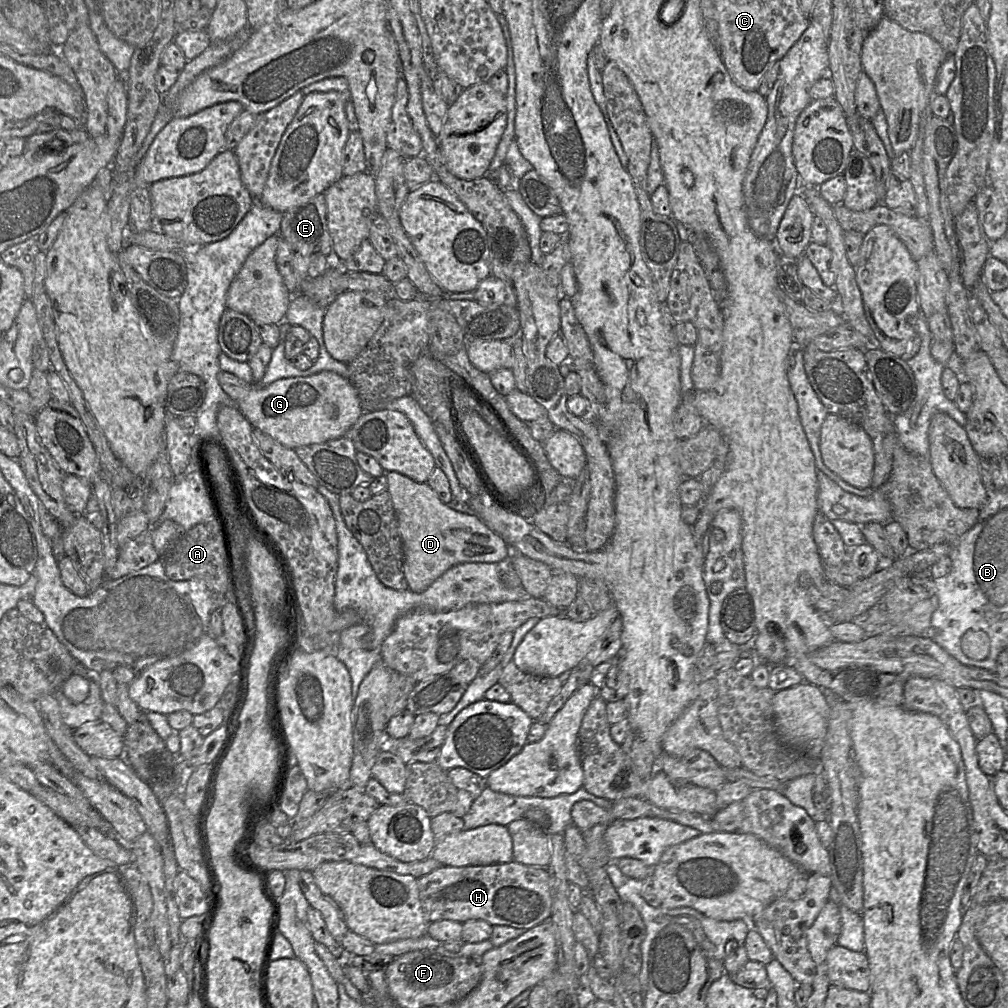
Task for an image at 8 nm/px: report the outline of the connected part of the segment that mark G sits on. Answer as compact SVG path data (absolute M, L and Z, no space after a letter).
M222 370L218 372L217 380L223 391L231 398L253 428L260 429L290 449L311 444L322 444L345 436L364 413L359 394L350 380L330 371L321 371L310 376L282 378L267 386L247 383L236 375Z

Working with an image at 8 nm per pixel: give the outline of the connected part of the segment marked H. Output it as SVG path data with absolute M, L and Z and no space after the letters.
M514 861L486 866L441 866L418 878L419 900L428 923L481 919L494 925L530 930L549 921L552 912L550 878L546 868Z

